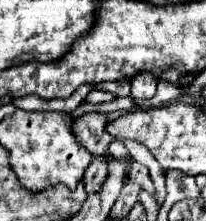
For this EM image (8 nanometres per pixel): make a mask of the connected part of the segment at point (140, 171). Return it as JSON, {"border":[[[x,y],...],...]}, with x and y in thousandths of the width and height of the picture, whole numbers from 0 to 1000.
{"border":[[[621,733],[621,824],[689,842],[689,851],[699,851],[709,869],[728,869],[738,887],[757,878],[748,833],[738,833],[738,814],[728,814],[728,796],[718,796],[718,760],[709,760],[709,751],[689,751],[689,742]]]}

